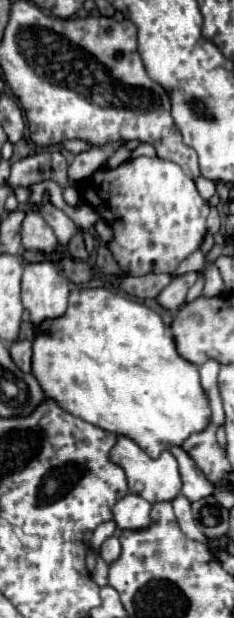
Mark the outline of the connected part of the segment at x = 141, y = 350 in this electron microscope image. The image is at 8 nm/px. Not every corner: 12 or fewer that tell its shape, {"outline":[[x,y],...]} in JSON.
{"outline":[[71,290],[35,330],[45,396],[151,458],[201,432],[159,314]]}

